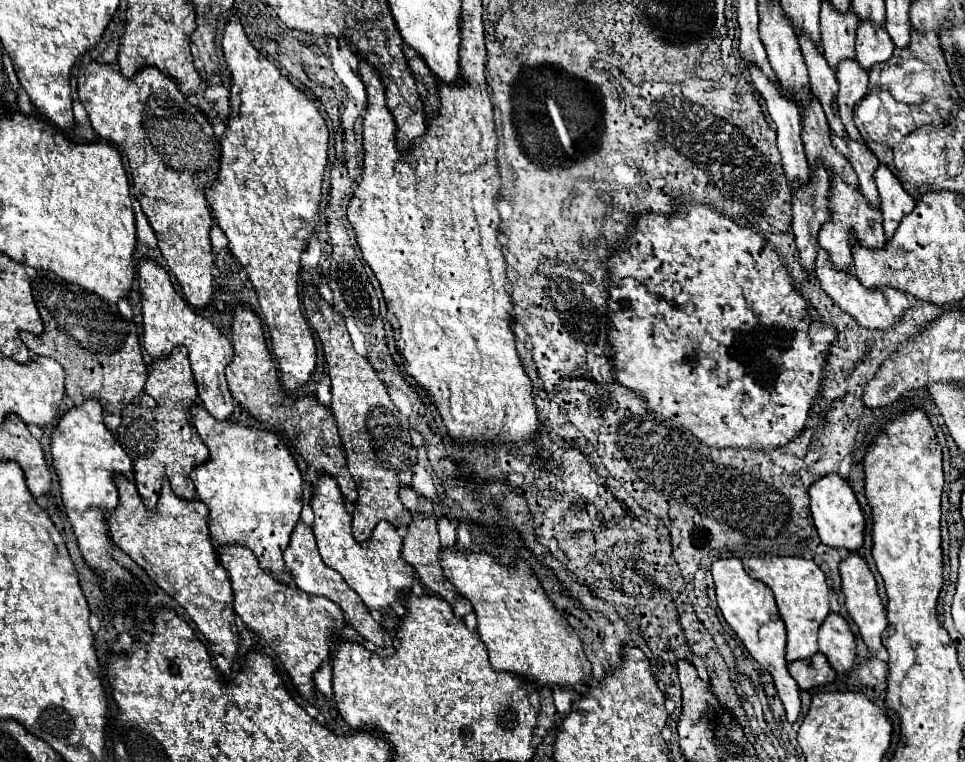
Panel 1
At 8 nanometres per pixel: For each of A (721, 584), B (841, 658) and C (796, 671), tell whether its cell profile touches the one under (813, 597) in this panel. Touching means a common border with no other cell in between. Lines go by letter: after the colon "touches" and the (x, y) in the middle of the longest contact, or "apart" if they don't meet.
A: touches (775, 604)
B: touches (818, 630)
C: touches (804, 658)

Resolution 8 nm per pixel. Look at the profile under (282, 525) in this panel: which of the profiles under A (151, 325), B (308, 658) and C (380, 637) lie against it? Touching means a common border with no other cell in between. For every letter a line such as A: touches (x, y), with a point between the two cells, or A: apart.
A: touches (210, 413)
B: touches (257, 560)
C: touches (284, 552)

